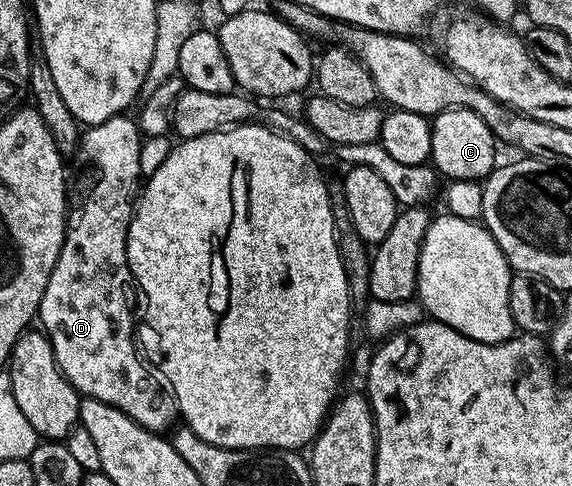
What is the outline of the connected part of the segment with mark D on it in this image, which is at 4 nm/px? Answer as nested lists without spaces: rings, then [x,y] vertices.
[[[128,115],[111,117],[83,130],[79,138],[78,157],[85,161],[84,181],[88,184],[88,190],[84,193],[84,202],[80,205],[76,222],[67,226],[58,263],[54,263],[50,283],[46,283],[46,291],[42,295],[38,321],[44,324],[41,325],[43,332],[48,334],[62,375],[75,387],[77,393],[102,403],[110,403],[110,407],[118,407],[118,411],[130,415],[134,423],[146,427],[152,433],[164,435],[178,421],[176,397],[142,360],[134,336],[134,321],[132,325],[134,282],[128,266],[128,228],[142,189],[138,167],[141,140],[139,124],[133,118],[131,121]]]

